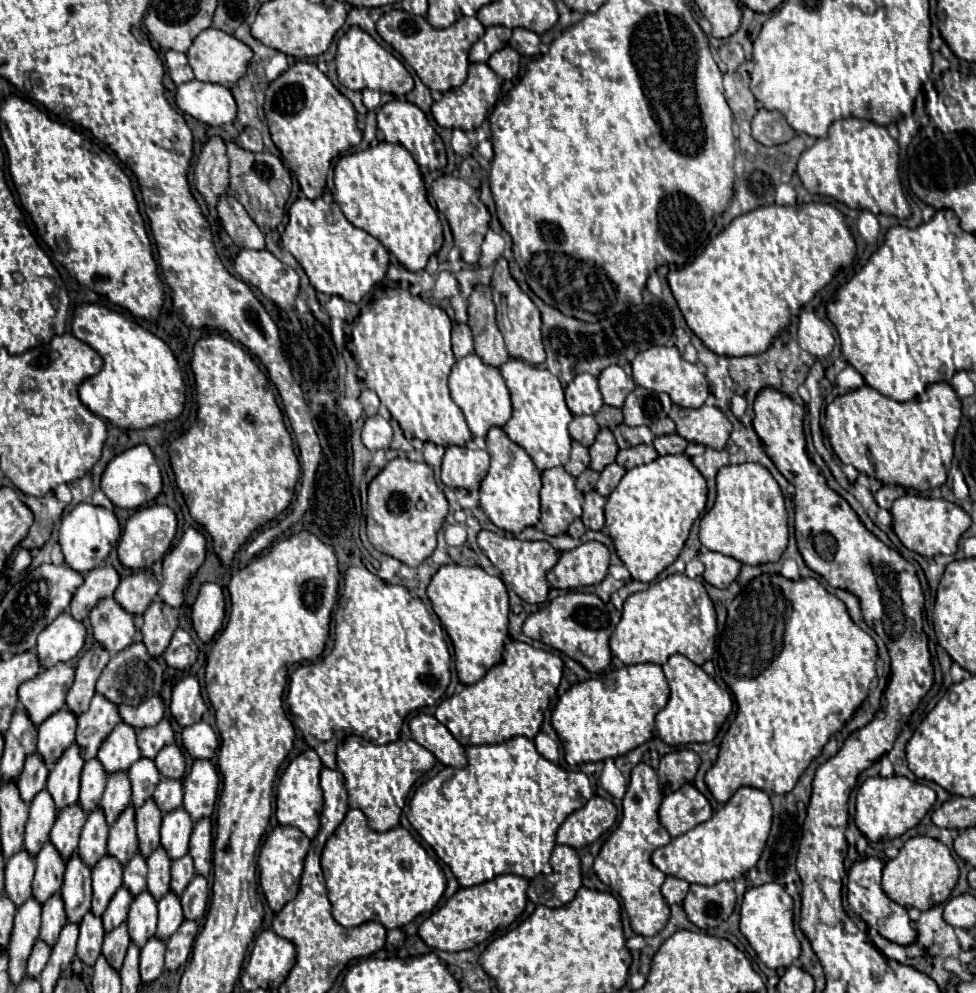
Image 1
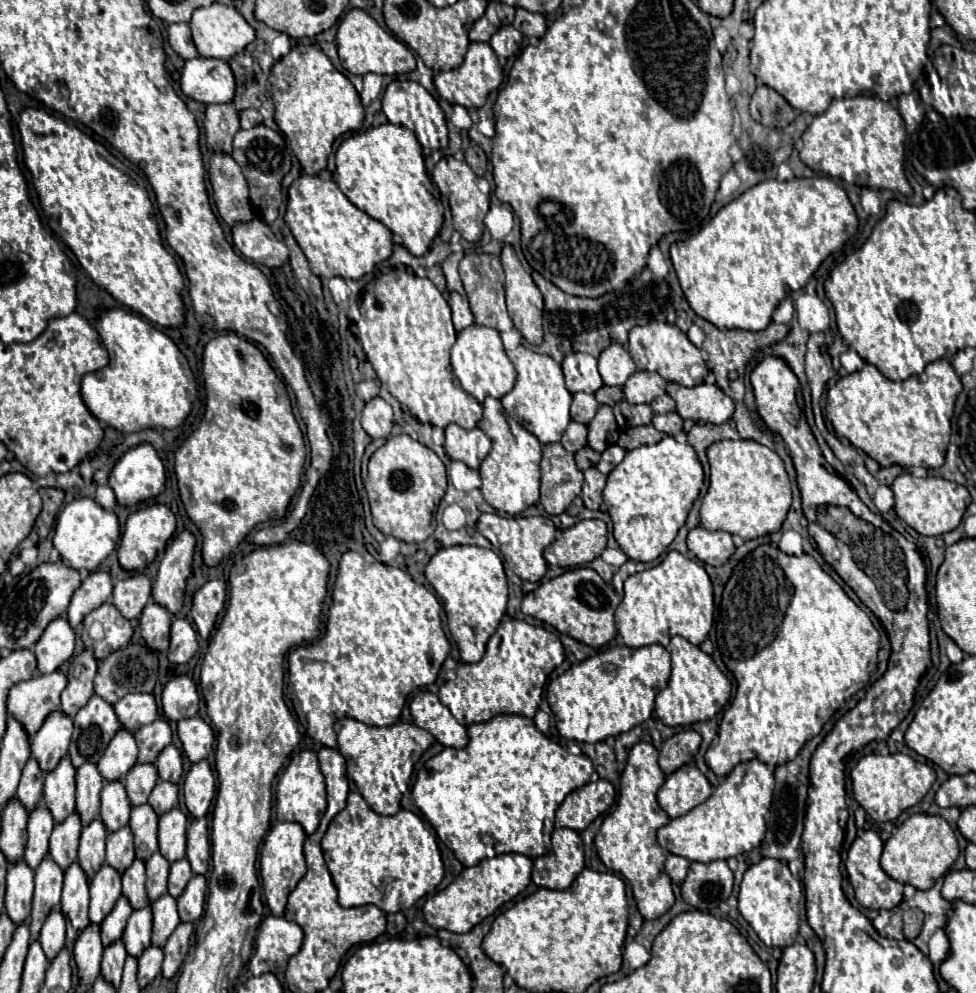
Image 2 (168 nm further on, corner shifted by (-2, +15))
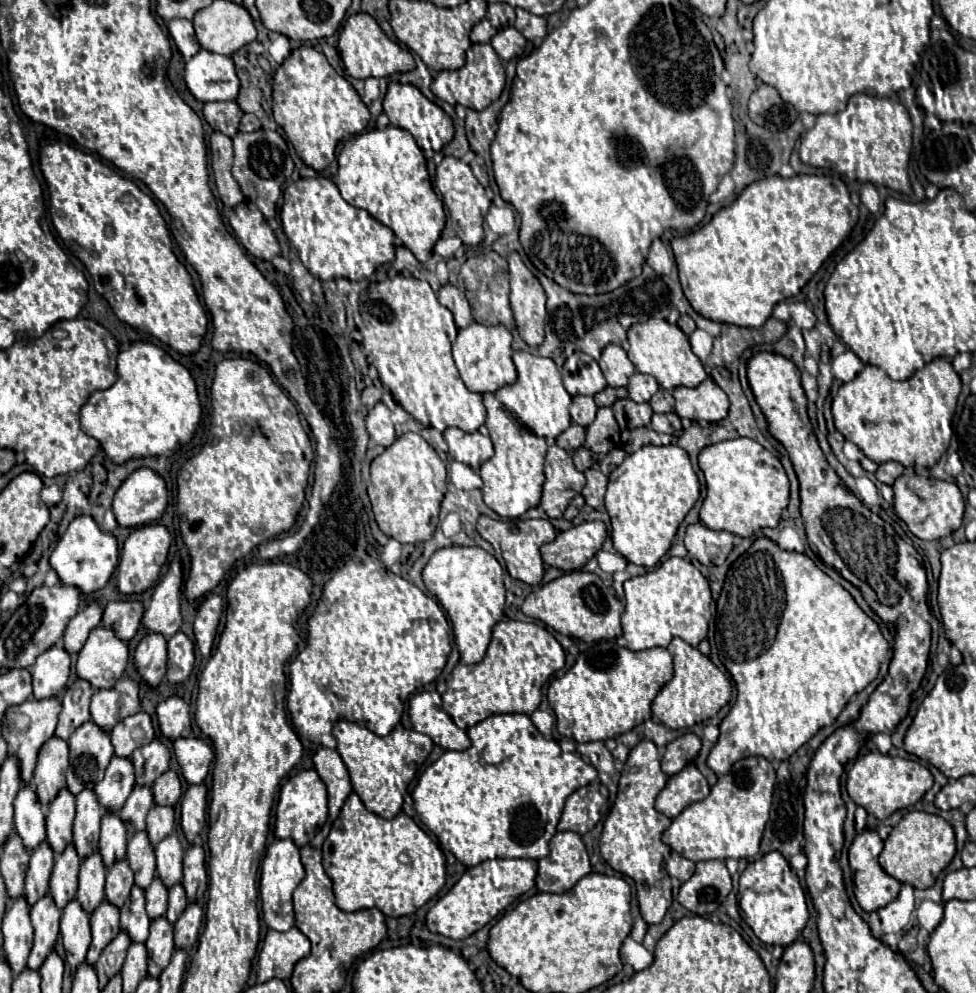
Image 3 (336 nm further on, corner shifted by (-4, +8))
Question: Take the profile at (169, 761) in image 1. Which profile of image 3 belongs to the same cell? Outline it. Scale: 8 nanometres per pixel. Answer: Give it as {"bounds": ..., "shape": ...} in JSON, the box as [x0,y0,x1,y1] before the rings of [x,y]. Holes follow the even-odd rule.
{"bounds":[153,770,181,806],"shape":[[[167,770],[153,784],[153,798],[157,804],[175,806],[181,798],[181,782],[175,770]]]}

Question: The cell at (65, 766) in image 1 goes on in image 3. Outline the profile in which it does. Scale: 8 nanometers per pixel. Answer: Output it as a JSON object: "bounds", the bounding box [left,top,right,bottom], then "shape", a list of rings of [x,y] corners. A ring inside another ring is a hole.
{"bounds":[47,788,75,854],"shape":[[[63,788],[47,808],[47,844],[55,854],[61,854],[71,844],[73,818],[75,818],[75,796],[67,788]]]}

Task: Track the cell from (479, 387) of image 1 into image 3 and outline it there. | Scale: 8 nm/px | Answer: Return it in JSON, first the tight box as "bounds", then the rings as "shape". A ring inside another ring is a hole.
{"bounds":[453,322,517,392],"shape":[[[479,322],[469,324],[469,328],[461,328],[453,342],[453,360],[459,368],[461,380],[473,392],[495,392],[501,386],[513,384],[517,380],[515,364],[511,360],[511,332],[503,326],[483,326]]]}

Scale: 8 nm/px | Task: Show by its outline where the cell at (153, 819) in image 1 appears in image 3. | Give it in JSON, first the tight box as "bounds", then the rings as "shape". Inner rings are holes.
{"bounds":[127,832,155,888],"shape":[[[137,832],[127,842],[127,862],[133,868],[135,884],[139,888],[147,888],[155,876],[155,850],[149,844],[145,832]]]}

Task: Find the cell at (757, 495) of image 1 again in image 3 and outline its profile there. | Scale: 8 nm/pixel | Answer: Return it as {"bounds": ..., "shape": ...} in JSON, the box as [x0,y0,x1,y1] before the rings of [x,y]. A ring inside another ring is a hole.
{"bounds":[699,438,789,538],"shape":[[[751,438],[723,440],[699,452],[707,496],[699,510],[701,522],[711,530],[727,530],[747,538],[759,528],[775,528],[789,502],[789,480],[781,462]]]}

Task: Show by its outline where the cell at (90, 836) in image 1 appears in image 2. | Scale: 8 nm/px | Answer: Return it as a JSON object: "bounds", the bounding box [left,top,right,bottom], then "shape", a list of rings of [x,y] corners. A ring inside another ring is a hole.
{"bounds":[79,819,107,879],"shape":[[[93,819],[81,831],[79,865],[83,867],[89,879],[99,871],[99,867],[105,861],[105,837],[107,837],[107,827],[103,825],[101,819]]]}

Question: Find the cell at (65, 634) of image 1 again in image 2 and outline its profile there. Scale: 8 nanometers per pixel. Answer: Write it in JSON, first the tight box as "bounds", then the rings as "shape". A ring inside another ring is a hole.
{"bounds":[33,615,75,673],"shape":[[[61,615],[47,625],[41,639],[33,647],[39,673],[53,673],[59,669],[73,655],[73,649],[75,629],[69,625],[67,617]]]}

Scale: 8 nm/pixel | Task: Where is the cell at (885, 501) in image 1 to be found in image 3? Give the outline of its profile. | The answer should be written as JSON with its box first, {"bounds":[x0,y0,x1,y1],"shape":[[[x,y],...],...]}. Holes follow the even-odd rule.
{"bounds":[875,462,905,486],"shape":[[[885,462],[885,464],[881,464],[881,466],[877,468],[875,478],[877,478],[879,482],[891,486],[891,484],[903,474],[903,470],[905,470],[905,468],[903,468],[899,462]]]}

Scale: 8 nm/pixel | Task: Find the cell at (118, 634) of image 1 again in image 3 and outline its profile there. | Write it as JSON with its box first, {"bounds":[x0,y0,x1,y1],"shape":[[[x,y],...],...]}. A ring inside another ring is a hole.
{"bounds":[77,626,129,690],"shape":[[[97,626],[77,660],[77,676],[87,680],[93,690],[107,690],[123,676],[129,660],[129,650],[123,640],[115,636],[113,630],[105,630]]]}

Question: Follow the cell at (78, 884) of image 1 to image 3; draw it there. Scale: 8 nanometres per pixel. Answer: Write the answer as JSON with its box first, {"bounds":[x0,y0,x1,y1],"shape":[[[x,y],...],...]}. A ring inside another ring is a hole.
{"bounds":[61,900,91,974],"shape":[[[71,900],[61,916],[61,940],[65,946],[65,962],[71,968],[71,974],[77,972],[81,962],[85,962],[85,954],[91,944],[91,930],[89,930],[89,916],[81,908],[77,900]]]}

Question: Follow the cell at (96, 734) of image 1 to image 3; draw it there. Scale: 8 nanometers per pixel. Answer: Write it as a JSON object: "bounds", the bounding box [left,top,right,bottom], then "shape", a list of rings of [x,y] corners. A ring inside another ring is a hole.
{"bounds":[67,722,113,796],"shape":[[[93,722],[79,726],[69,738],[69,770],[67,790],[77,796],[85,788],[93,790],[113,758],[113,746],[109,734],[97,728]]]}

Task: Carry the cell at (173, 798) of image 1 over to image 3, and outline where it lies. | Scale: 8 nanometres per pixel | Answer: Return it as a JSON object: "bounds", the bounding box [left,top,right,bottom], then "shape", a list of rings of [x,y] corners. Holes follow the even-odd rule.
{"bounds":[145,804,175,846],"shape":[[[155,804],[147,814],[147,830],[145,830],[151,846],[157,846],[165,836],[169,836],[173,832],[173,824],[175,824],[173,808]]]}

